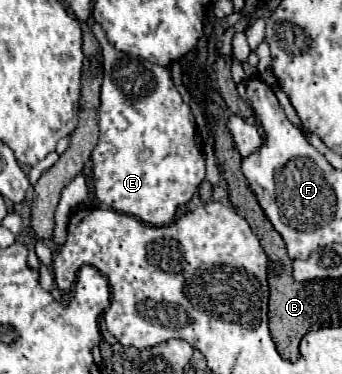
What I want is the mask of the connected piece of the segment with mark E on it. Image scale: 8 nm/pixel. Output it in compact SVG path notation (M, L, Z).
M95 27L95 37L103 51L103 85L99 107L99 143L93 149L93 181L95 197L115 211L133 215L149 225L169 225L181 205L187 205L201 181L205 179L205 157L195 131L195 117L175 89L165 67L153 65L145 59L117 51L103 33Z

